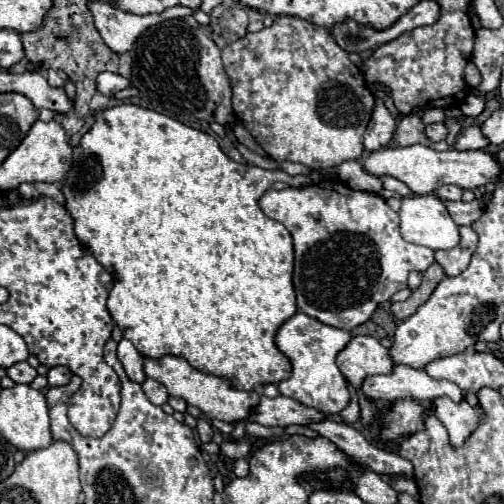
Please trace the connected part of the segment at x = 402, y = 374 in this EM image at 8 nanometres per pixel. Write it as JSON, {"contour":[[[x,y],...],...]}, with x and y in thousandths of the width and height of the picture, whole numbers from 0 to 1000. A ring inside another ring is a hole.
{"contour":[[[782,726],[774,742],[730,746],[714,766],[718,782],[742,798],[750,794],[786,794],[786,790],[829,790],[861,794],[889,782],[901,798],[917,794],[917,778],[905,762],[889,754],[861,754],[841,734],[821,734],[813,726]]]}

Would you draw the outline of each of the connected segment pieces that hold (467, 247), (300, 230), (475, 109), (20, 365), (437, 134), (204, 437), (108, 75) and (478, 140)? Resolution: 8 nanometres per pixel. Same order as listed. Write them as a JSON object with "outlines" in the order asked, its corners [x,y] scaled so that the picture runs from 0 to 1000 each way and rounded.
{"outlines":[[[[917,448],[913,484],[897,496],[865,496],[865,520],[881,532],[885,548],[905,548],[929,528],[940,496],[944,496],[944,484],[948,484],[944,460],[933,448]]],[[[647,353],[631,365],[603,373],[563,373],[563,377],[528,377],[512,397],[520,421],[563,444],[583,476],[583,575],[591,615],[635,635],[639,643],[698,655],[722,643],[754,599],[774,595],[782,579],[806,571],[810,544],[817,536],[841,540],[861,524],[861,496],[845,488],[825,488],[806,480],[794,468],[790,425],[766,405],[750,385],[714,381],[690,373],[679,357]]],[[[931,187],[919,198],[913,216],[917,224],[927,232],[944,234],[950,230],[962,214],[962,200],[956,192]]],[[[32,718],[32,726],[20,726],[12,738],[32,762],[60,762],[71,750],[71,734],[56,718]]],[[[853,246],[853,250],[845,250],[845,270],[849,270],[857,282],[885,278],[885,270],[889,270],[889,254],[885,254],[881,246]]],[[[403,831],[393,833],[389,843],[389,855],[401,879],[413,879],[421,873],[423,851],[411,835]]],[[[198,143],[190,155],[190,171],[194,171],[194,183],[202,183],[206,190],[226,190],[234,179],[254,175],[258,159],[226,143]]],[[[929,250],[929,254],[917,254],[917,262],[909,266],[901,294],[905,298],[960,298],[968,294],[968,286],[972,282],[956,270],[948,250]]]]}

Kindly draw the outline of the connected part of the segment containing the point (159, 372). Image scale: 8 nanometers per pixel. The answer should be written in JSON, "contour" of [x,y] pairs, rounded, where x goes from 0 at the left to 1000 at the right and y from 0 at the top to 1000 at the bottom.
{"contour":[[[321,706],[321,710],[286,710],[286,742],[294,750],[313,754],[317,762],[325,762],[333,770],[337,786],[361,790],[373,802],[397,810],[413,829],[433,829],[444,837],[472,837],[492,829],[496,813],[512,802],[512,782],[508,778],[484,778],[484,774],[464,774],[456,766],[456,758],[397,738],[389,730],[381,730],[365,710],[357,706]]]}

